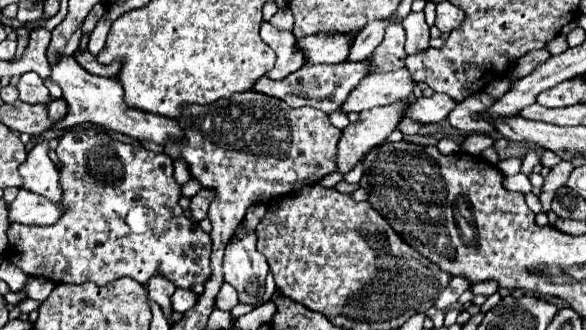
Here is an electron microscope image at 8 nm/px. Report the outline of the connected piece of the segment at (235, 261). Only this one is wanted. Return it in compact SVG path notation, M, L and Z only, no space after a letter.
M241 225L233 231L223 257L225 281L231 283L241 303L255 305L265 293L265 277L269 273L267 259L255 247L255 231L245 231Z

